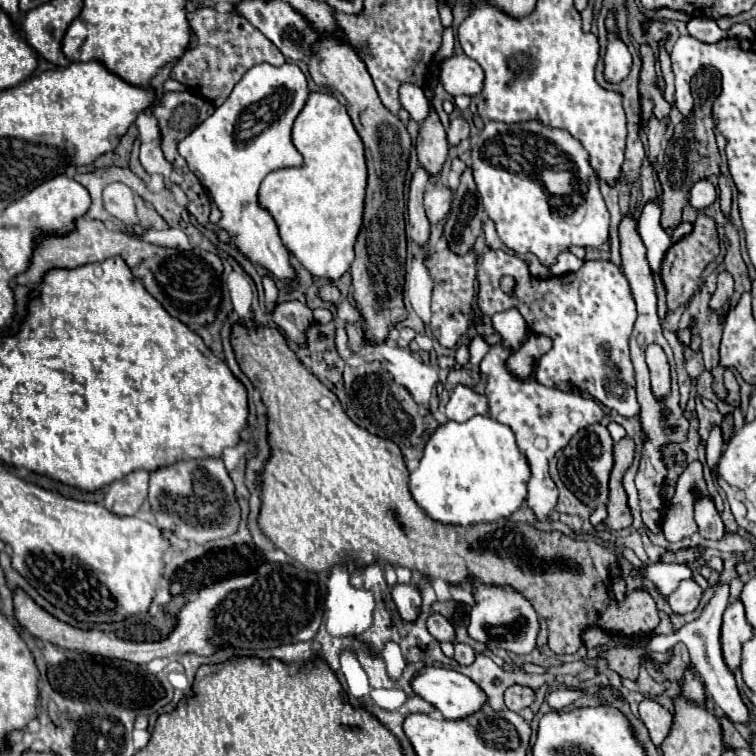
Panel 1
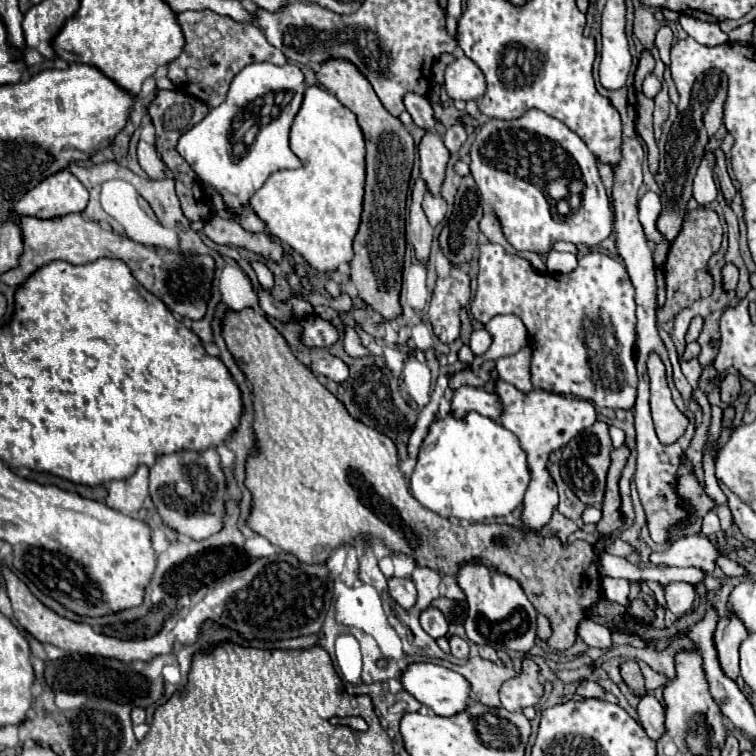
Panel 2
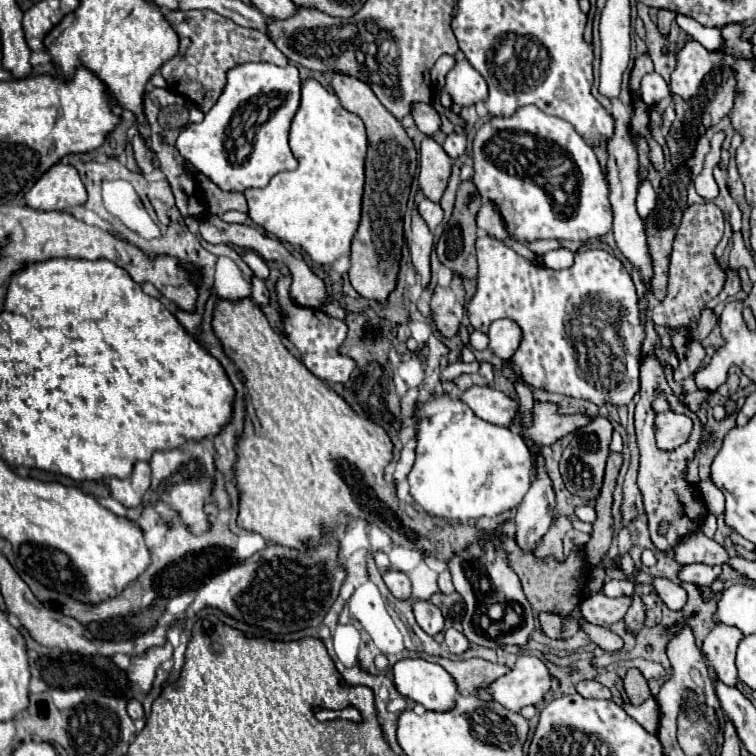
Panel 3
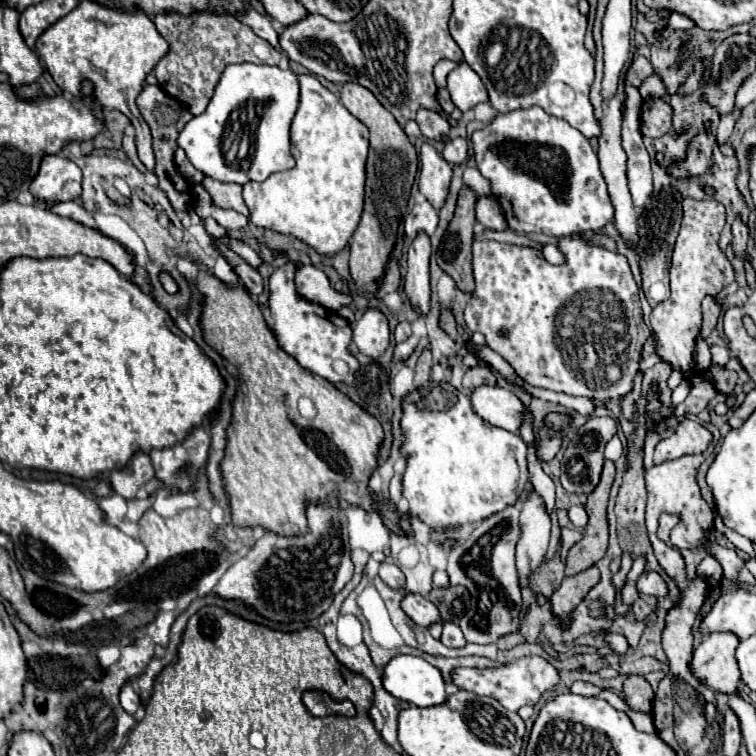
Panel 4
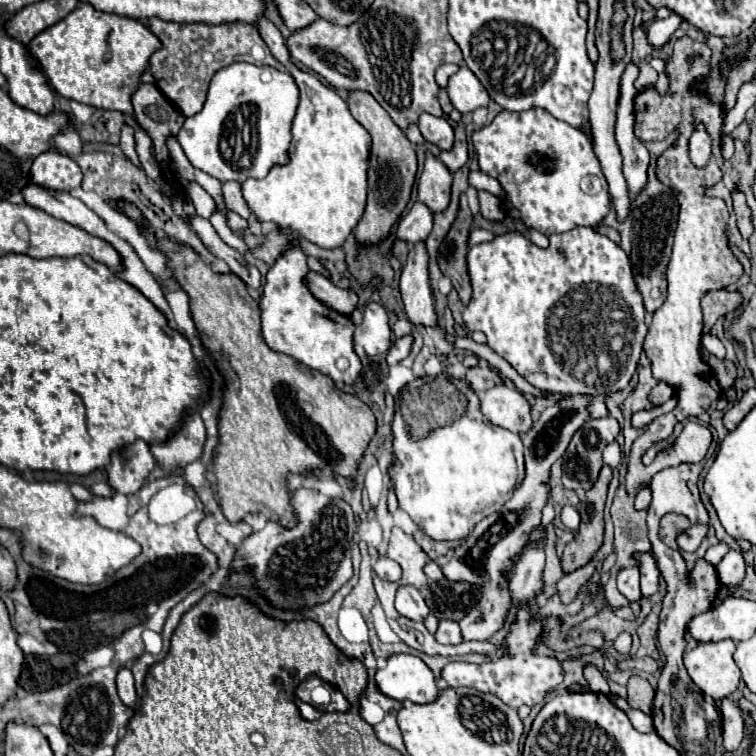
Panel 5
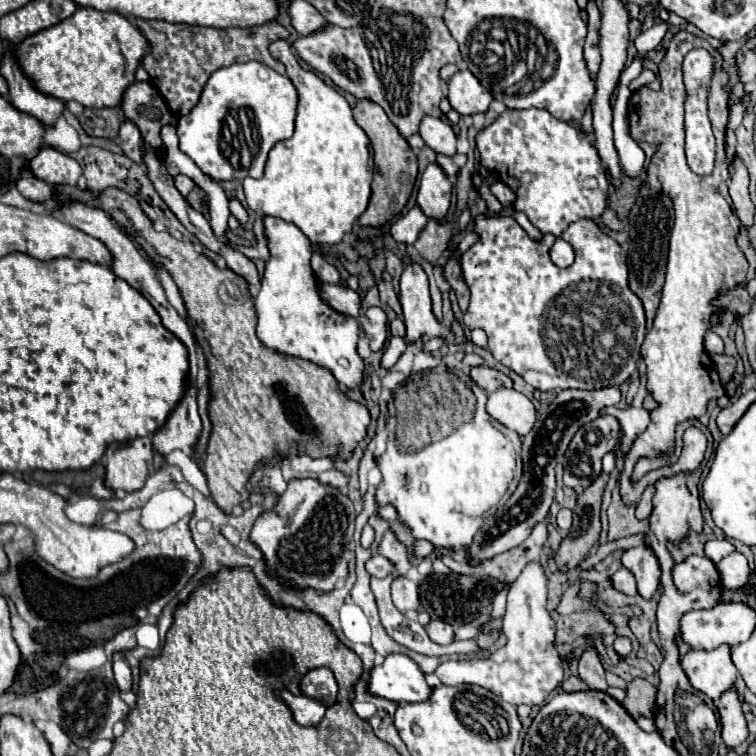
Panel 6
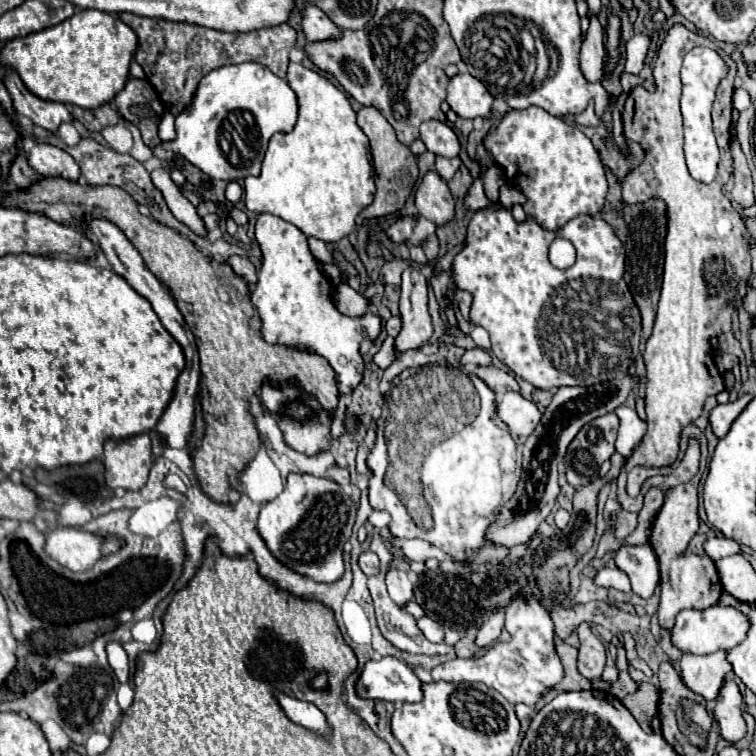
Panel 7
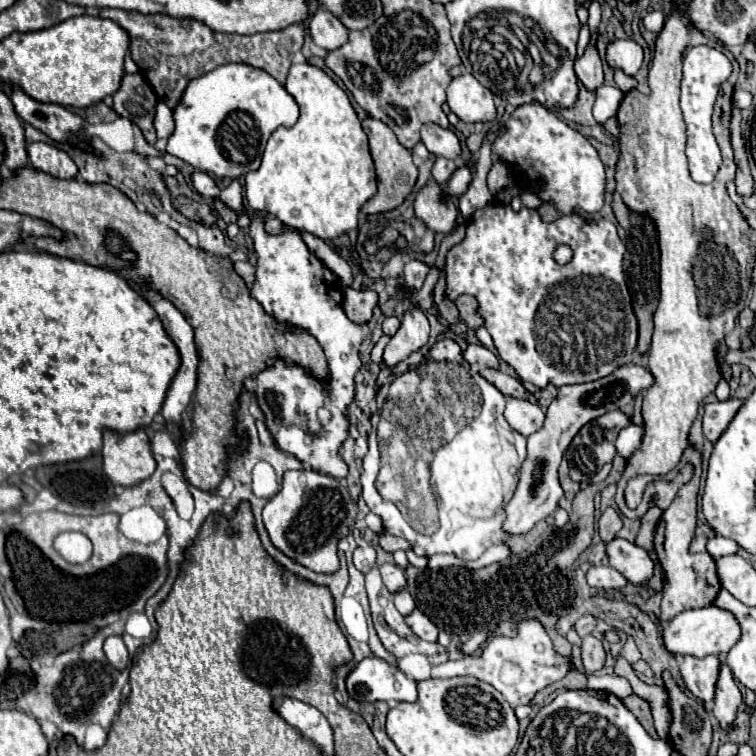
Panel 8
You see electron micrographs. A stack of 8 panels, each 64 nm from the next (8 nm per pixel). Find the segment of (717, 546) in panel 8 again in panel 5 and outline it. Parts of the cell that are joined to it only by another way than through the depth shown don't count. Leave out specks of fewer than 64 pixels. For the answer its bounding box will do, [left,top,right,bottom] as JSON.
[704,542,728,566]

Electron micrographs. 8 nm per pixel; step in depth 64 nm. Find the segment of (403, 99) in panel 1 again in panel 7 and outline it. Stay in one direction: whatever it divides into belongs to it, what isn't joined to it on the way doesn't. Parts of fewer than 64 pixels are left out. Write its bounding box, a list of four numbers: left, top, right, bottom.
[420,120,460,158]

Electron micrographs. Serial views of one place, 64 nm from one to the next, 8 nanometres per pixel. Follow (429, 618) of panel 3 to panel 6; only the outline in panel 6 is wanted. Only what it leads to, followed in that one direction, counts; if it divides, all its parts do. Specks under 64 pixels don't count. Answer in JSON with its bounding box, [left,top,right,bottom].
[392,578,420,612]

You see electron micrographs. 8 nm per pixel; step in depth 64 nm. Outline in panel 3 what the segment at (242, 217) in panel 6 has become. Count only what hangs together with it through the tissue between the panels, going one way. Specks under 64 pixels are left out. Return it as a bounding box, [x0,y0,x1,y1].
[198,176,248,216]

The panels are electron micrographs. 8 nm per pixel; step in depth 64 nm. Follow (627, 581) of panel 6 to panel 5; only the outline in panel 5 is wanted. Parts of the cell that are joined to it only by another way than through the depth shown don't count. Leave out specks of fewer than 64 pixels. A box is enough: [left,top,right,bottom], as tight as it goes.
[618,566,640,602]

